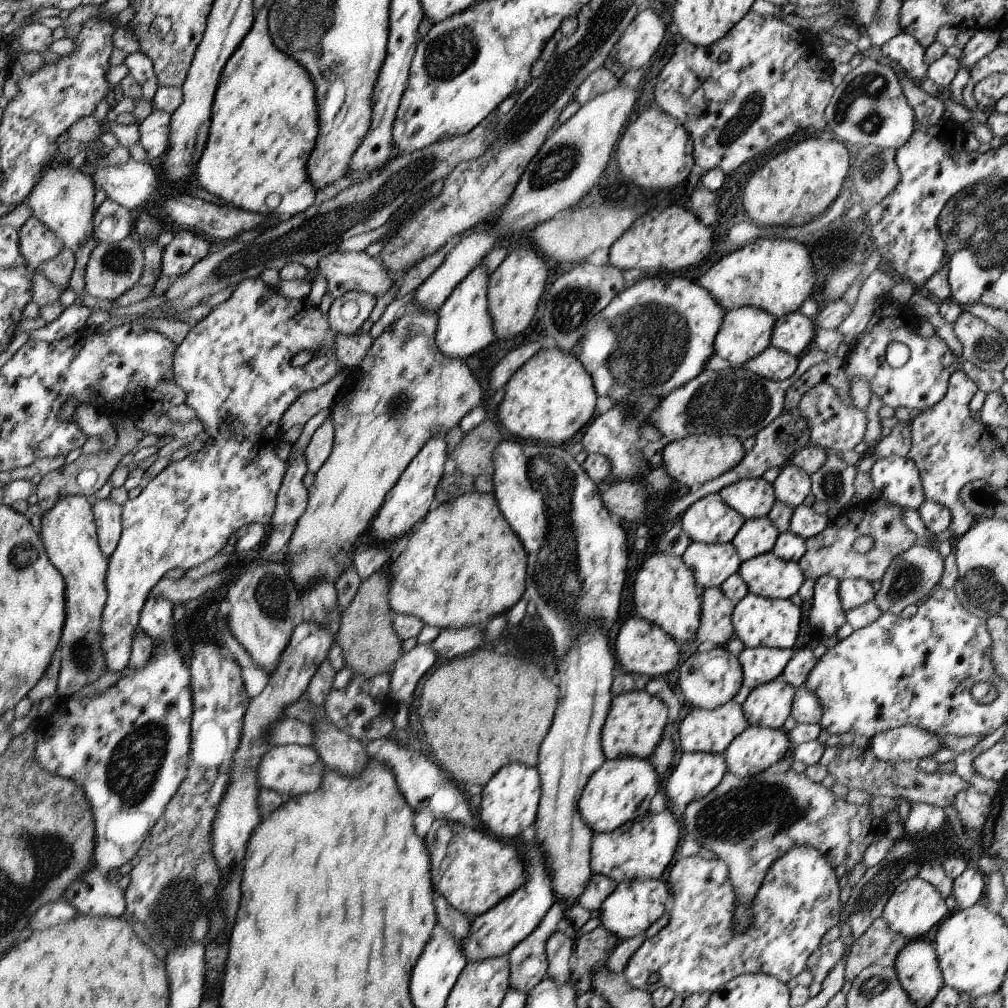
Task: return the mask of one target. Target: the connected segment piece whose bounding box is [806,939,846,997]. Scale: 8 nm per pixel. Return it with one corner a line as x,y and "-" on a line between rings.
837,939
828,945
820,945
808,956
806,968
813,975
812,983
809,986
811,997
815,997
820,992
824,978
844,958
844,954
846,954
846,944
844,944
844,941

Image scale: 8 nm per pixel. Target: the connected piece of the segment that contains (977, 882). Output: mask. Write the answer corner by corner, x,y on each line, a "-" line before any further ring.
971,862
971,865
953,880
952,898
956,909
964,910
981,902
985,885
987,878

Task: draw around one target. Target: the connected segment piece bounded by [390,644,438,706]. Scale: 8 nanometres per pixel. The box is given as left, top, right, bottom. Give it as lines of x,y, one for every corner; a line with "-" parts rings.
417,644
412,650
402,653
390,672
390,692
396,705
410,703
419,680
434,668
438,660
437,652
429,644

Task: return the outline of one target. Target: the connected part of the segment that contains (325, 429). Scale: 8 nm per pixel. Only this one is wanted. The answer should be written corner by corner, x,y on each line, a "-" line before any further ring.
328,417
314,432
304,452
306,466
310,472
318,472
320,466
328,460
328,456
332,452
334,435
334,422
332,422
332,418

